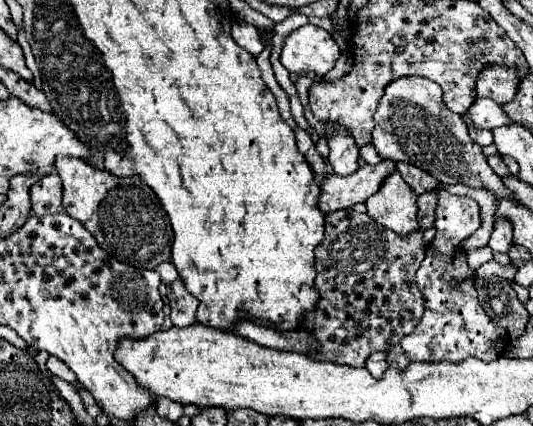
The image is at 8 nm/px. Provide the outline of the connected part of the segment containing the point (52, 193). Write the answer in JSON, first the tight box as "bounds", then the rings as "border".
{"bounds":[32,173,62,215],"border":[[[58,173],[42,177],[32,189],[32,211],[36,215],[54,215],[62,211],[62,181]]]}

